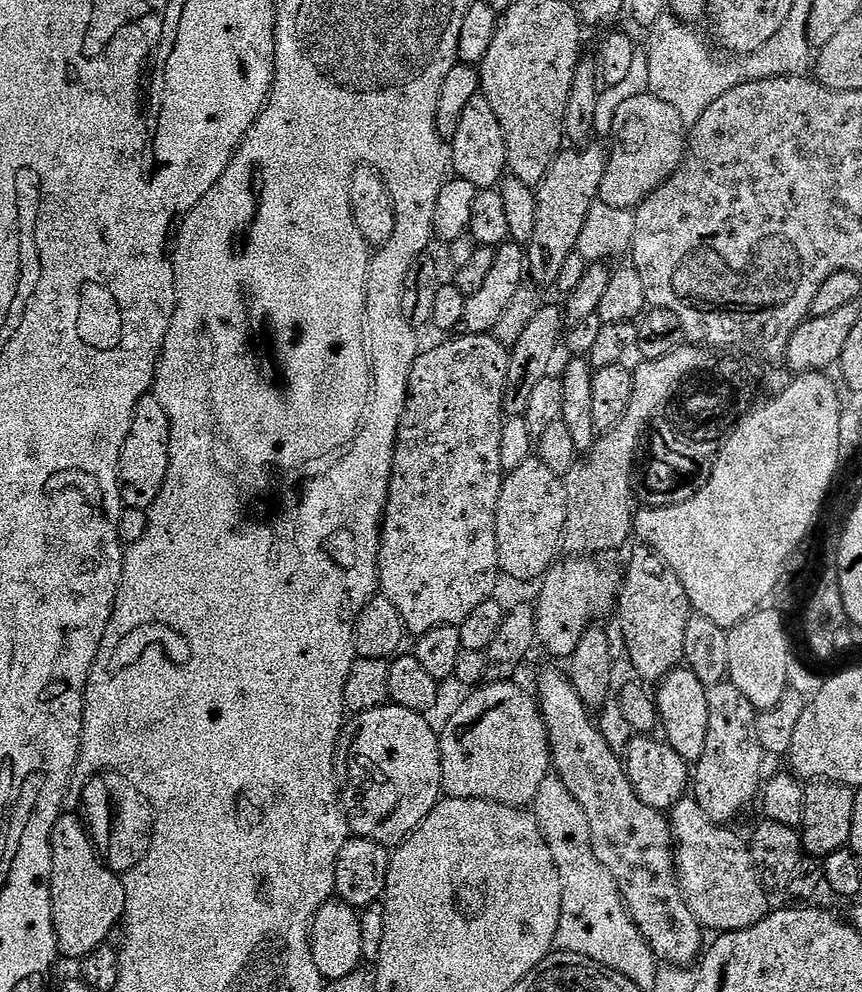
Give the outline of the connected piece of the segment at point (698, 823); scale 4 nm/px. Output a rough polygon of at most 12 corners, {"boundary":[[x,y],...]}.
{"boundary":[[694,798],[671,808],[676,878],[701,926],[768,915],[749,845]]}

